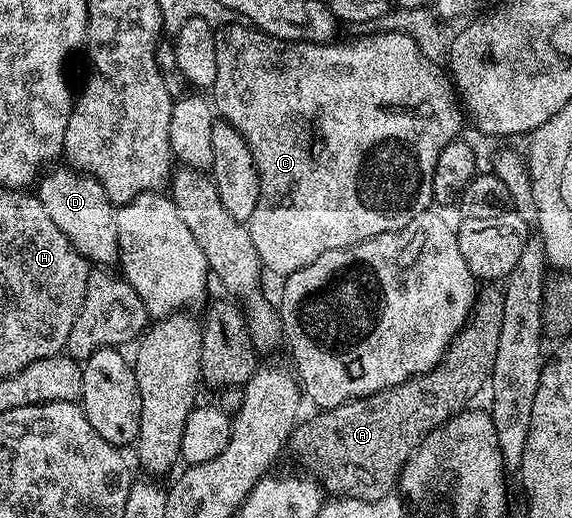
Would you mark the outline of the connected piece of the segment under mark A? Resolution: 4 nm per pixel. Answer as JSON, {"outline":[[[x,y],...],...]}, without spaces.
{"outline":[[[499,285],[485,286],[488,287],[476,295],[467,326],[456,335],[444,358],[430,372],[370,396],[320,410],[317,418],[297,425],[295,441],[304,445],[305,452],[320,469],[323,489],[329,495],[382,500],[393,493],[402,468],[425,435],[443,427],[460,411],[469,409],[483,390],[485,393],[498,355],[504,296]]]}

